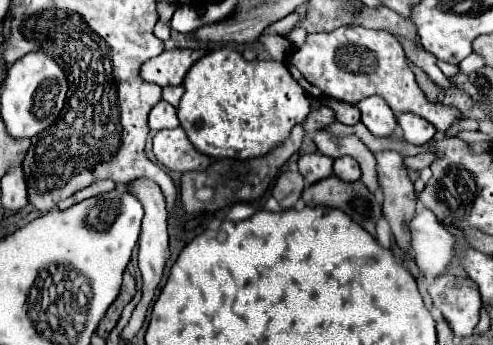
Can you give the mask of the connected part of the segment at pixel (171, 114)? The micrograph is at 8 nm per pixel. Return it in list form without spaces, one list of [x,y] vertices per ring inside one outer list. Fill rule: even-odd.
[[[160,101],[152,107],[150,117],[148,117],[148,127],[150,131],[160,131],[160,129],[176,129],[180,125],[176,117],[176,109],[168,105],[166,101]]]

